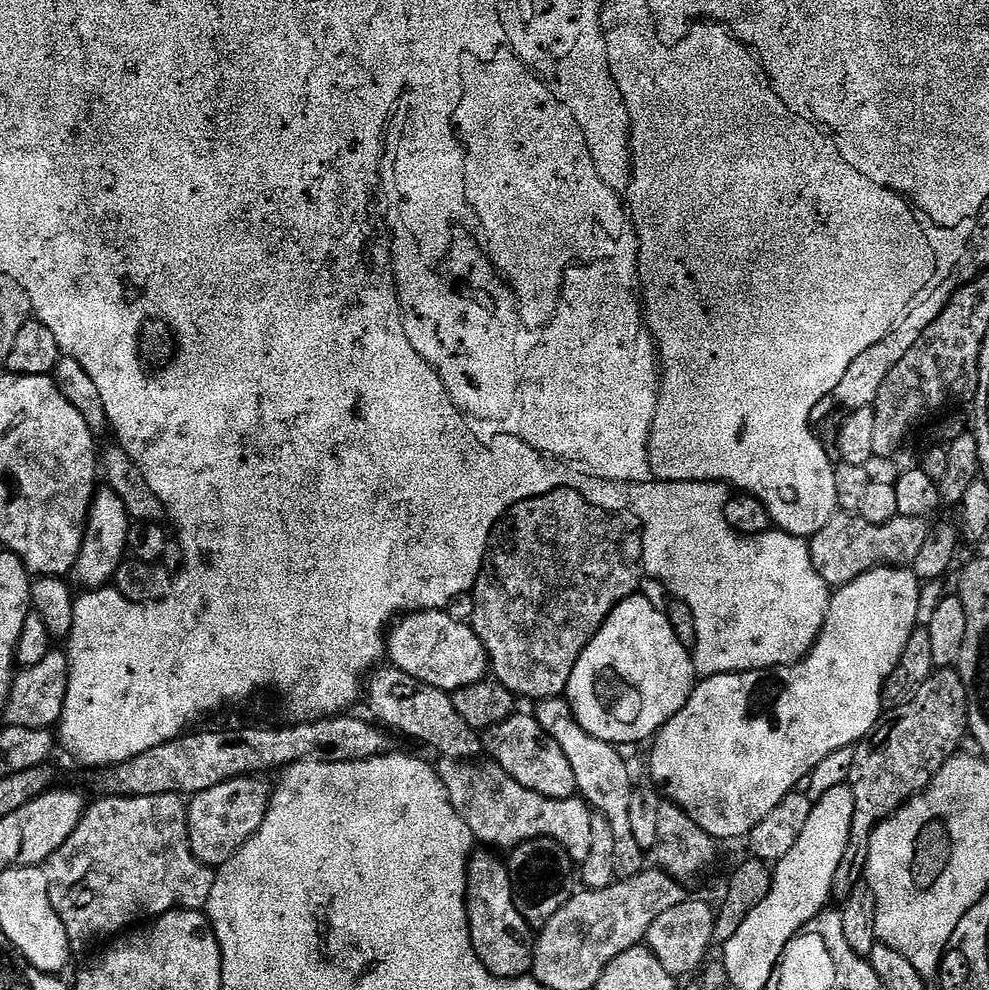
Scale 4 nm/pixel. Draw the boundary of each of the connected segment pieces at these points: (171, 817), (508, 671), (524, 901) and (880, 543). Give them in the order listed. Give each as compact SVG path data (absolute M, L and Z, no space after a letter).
M174 794L106 796L96 798L93 804L91 801L85 807L74 834L70 834L70 838L66 838L63 846L46 862L46 871L50 902L62 918L76 950L90 947L99 936L115 937L131 929L137 921L151 921L169 910L207 909L210 890L214 890L216 881L216 872L198 862L190 846L185 797Z
M553 487L546 494L535 496L529 500L523 500L520 504L515 504L508 511L507 516L500 521L494 532L494 539L490 544L490 551L485 559L484 568L480 571L480 577L476 579L474 597L476 596L476 609L472 612L470 623L476 629L478 638L486 646L490 657L490 672L506 690L510 690L517 698L524 696L531 702L541 700L555 700L563 697L568 690L570 674L574 674L574 666L586 650L586 646L598 634L598 630L606 622L608 615L614 611L617 606L627 597L637 591L640 579L645 579L644 571L644 542L639 535L636 536L628 528L623 528L619 524L617 517L613 513L599 509L598 506L592 505L584 497L583 491L572 488L555 488Z
M543 836L534 838L519 844L517 848L511 849L506 863L512 893L514 894L514 906L518 906L518 914L528 923L528 927L539 930L570 902L570 898L578 888L578 868L572 859L566 854L566 850L556 840Z
M837 511L836 515L808 540L814 570L828 583L829 589L841 588L875 568L907 568L915 565L918 553L928 537L929 521L919 516L895 516L885 524L866 522L858 514Z

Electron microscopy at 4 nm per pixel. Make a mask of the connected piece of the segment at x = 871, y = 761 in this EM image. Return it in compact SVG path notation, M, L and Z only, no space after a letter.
M955 667L933 671L912 699L891 709L870 735L855 745L854 766L850 766L847 785L854 798L854 818L850 838L838 870L834 870L829 899L842 906L850 894L861 887L868 867L868 843L883 820L923 792L942 770L944 763L961 751L960 743L968 731L968 695Z

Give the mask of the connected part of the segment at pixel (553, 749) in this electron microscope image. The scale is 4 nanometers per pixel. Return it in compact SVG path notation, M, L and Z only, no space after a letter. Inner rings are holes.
M514 714L506 722L498 722L498 726L483 733L484 752L492 755L489 756L491 763L500 764L502 770L506 770L514 782L526 786L526 790L534 790L546 798L573 799L578 792L576 775L566 754L562 754L562 746L542 730L535 715L520 715Z

